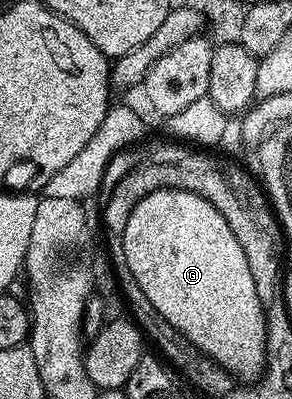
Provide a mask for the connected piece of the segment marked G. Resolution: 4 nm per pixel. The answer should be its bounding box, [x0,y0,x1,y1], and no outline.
[123,190,267,380]

